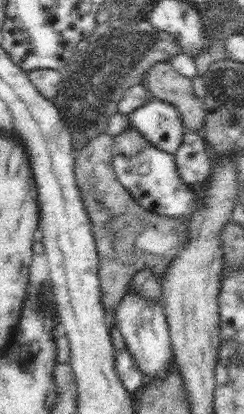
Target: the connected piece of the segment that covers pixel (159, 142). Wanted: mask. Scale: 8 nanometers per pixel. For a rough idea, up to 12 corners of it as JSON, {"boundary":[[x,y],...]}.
{"boundary":[[152,97],[128,116],[159,150],[175,154],[184,121]]}

